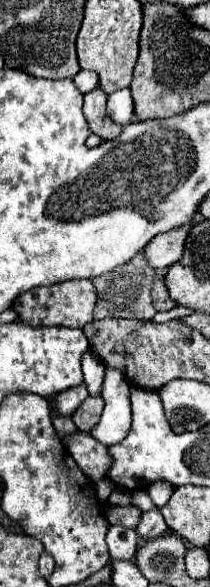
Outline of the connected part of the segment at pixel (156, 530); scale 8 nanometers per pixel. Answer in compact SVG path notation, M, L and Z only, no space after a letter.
M158 508L150 510L150 512L144 512L142 518L140 518L140 524L136 528L136 534L144 540L154 540L154 538L160 538L164 532L168 530L162 514Z

